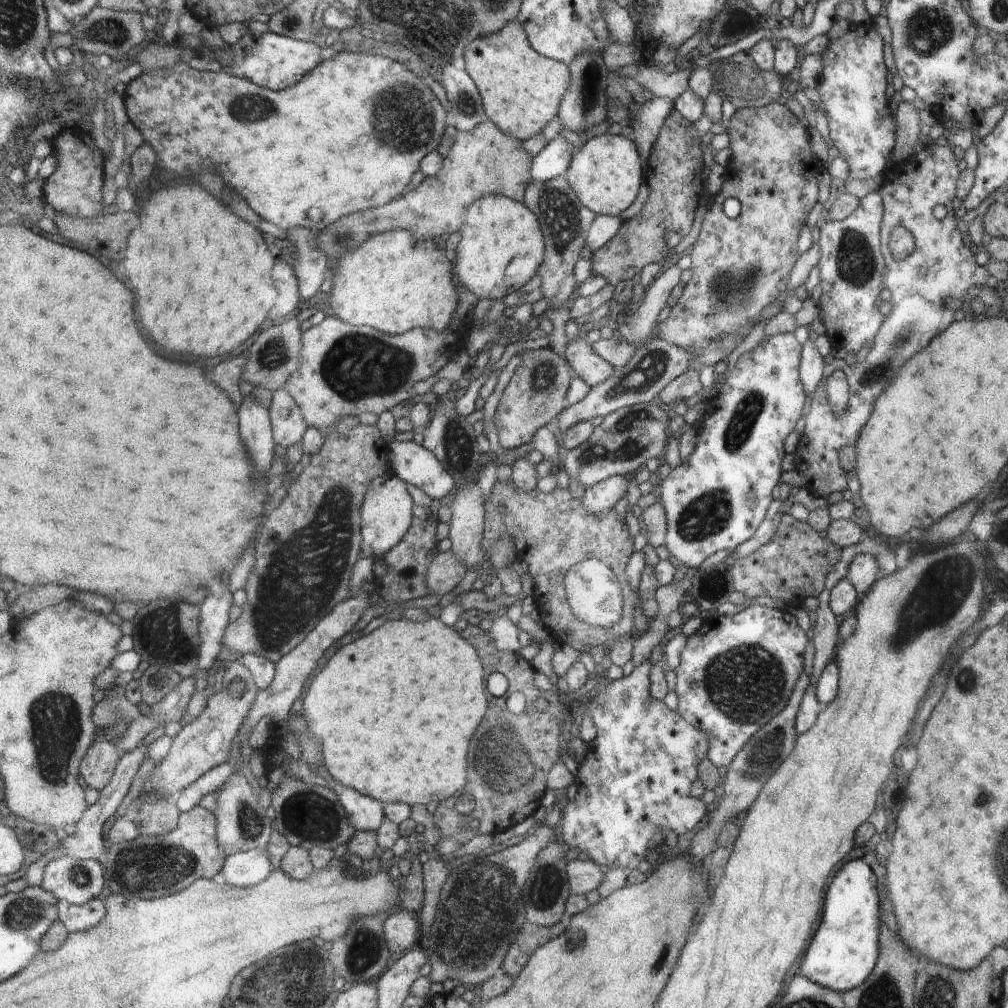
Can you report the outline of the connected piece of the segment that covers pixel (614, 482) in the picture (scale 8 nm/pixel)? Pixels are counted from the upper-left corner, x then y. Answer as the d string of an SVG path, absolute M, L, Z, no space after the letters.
M613 476L586 488L583 502L592 514L608 512L628 490L630 482L623 476Z

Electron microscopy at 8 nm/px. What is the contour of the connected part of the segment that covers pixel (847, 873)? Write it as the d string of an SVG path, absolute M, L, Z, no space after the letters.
M864 858L850 860L840 868L840 874L832 878L832 890L828 890L828 906L824 906L824 922L820 922L820 930L816 931L816 942L812 942L812 950L804 954L802 976L841 994L862 985L878 965L880 920L880 900L874 872L864 862Z

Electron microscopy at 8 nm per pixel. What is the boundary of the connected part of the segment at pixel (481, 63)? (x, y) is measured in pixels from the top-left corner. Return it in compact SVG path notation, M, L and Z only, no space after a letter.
M517 20L508 22L503 29L500 29L498 33L492 34L492 36L476 38L468 46L463 58L465 71L470 75L481 94L486 116L504 134L511 135L521 141L540 134L542 128L558 114L558 104L562 104L563 97L567 94L568 85L571 84L571 70L568 70L568 66L564 62L546 58L537 52L527 38L527 31L523 23L519 23Z

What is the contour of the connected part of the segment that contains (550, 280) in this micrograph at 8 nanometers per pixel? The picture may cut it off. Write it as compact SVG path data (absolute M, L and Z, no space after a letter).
M565 175L556 176L546 182L531 180L522 202L536 216L546 240L546 254L540 266L543 297L548 300L548 309L560 308L564 302L570 300L570 294L574 294L574 288L577 286L574 279L574 265L581 258L580 252L597 215L580 202Z

